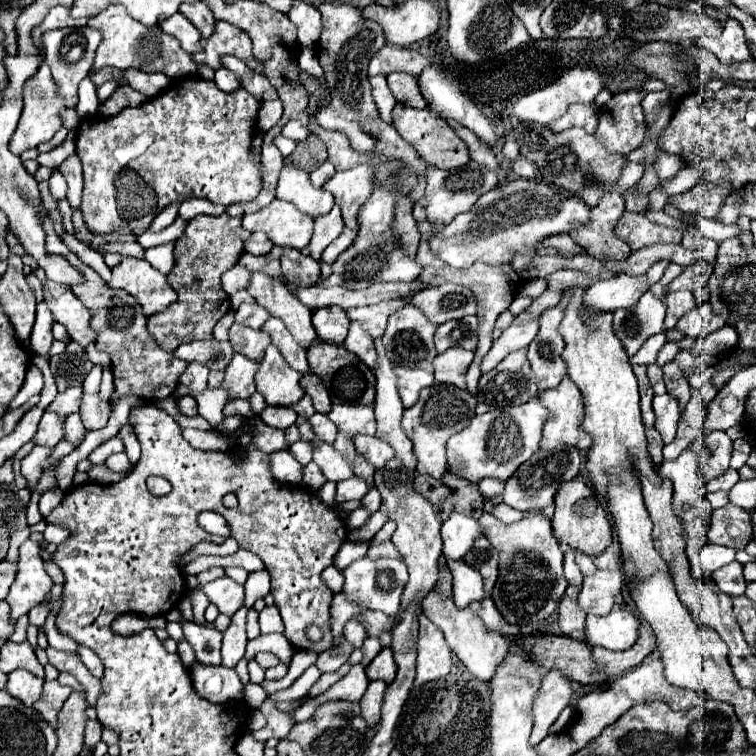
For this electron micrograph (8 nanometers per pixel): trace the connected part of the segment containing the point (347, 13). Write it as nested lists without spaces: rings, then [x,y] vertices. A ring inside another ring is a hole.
[[[322,3],[318,11],[322,13],[324,25],[318,47],[318,59],[324,67],[324,77],[332,91],[332,101],[324,111],[320,111],[320,115],[316,115],[316,119],[324,129],[344,131],[356,151],[370,153],[374,149],[374,135],[366,135],[366,131],[362,131],[362,119],[366,119],[366,115],[378,115],[378,107],[372,99],[372,87],[366,71],[372,55],[382,45],[386,45],[384,33],[376,21],[364,19],[360,9],[356,7]]]

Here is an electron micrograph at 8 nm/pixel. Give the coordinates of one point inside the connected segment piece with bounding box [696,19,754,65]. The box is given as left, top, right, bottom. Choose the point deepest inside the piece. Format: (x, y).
(730, 47)

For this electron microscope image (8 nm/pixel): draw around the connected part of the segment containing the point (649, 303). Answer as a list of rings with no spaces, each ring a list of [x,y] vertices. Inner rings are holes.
[[[646,291],[634,307],[614,311],[614,333],[628,355],[634,355],[648,337],[664,331],[664,315],[664,301],[656,299],[650,291]]]

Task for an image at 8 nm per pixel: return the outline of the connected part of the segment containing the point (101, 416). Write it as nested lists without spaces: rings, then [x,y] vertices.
[[[84,395],[82,407],[80,407],[80,417],[88,431],[106,427],[108,417],[110,417],[110,401],[100,401],[98,395]]]

